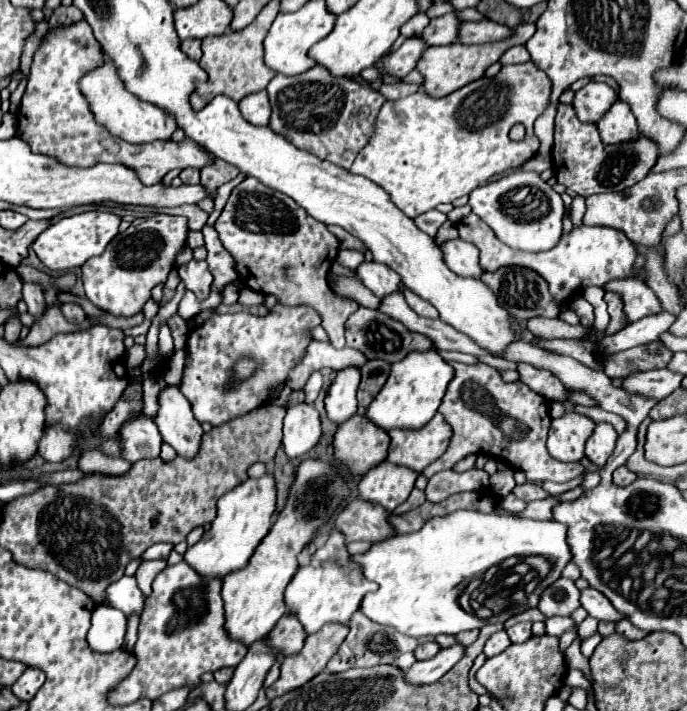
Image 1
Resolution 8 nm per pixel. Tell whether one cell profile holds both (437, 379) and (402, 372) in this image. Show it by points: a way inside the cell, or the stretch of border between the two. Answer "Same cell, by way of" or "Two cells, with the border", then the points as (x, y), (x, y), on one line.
Same cell, by way of (420, 372)

